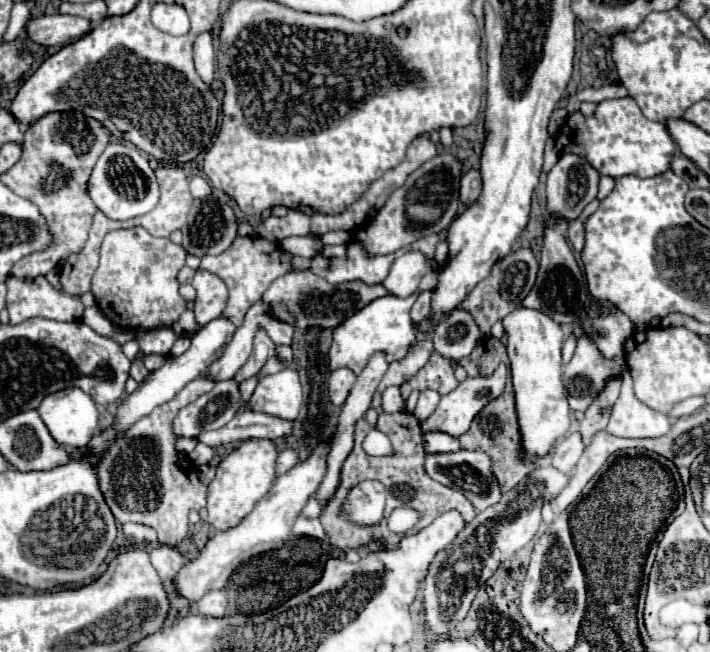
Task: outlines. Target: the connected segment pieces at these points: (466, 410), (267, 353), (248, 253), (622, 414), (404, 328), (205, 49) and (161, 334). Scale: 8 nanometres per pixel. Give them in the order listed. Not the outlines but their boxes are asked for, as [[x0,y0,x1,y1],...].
[[421,367,507,437],[233,331,273,383],[201,237,291,327],[607,371,671,437],[329,293,417,375],[195,33,215,85],[139,327,177,355]]

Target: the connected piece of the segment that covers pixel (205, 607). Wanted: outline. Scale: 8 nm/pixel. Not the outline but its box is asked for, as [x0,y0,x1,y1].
[197,591,227,617]

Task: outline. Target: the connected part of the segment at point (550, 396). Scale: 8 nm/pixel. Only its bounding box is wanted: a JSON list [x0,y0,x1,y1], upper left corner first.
[503,307,569,461]

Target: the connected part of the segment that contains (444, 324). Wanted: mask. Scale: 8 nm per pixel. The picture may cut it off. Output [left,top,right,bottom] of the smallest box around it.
[433,309,481,361]

